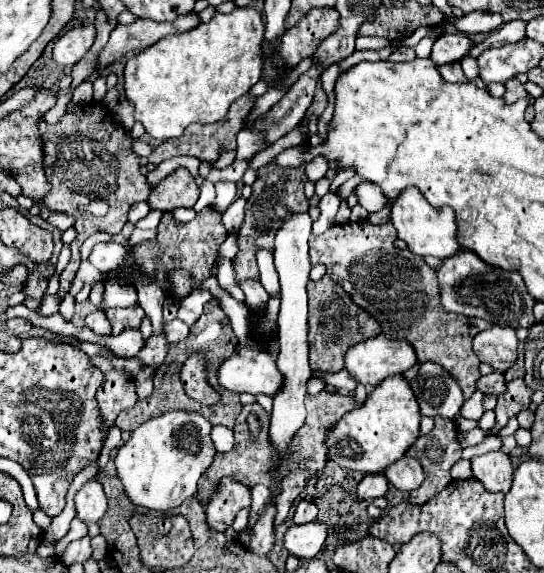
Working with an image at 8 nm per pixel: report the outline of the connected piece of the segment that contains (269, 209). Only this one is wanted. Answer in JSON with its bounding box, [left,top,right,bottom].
[232,159,308,281]

